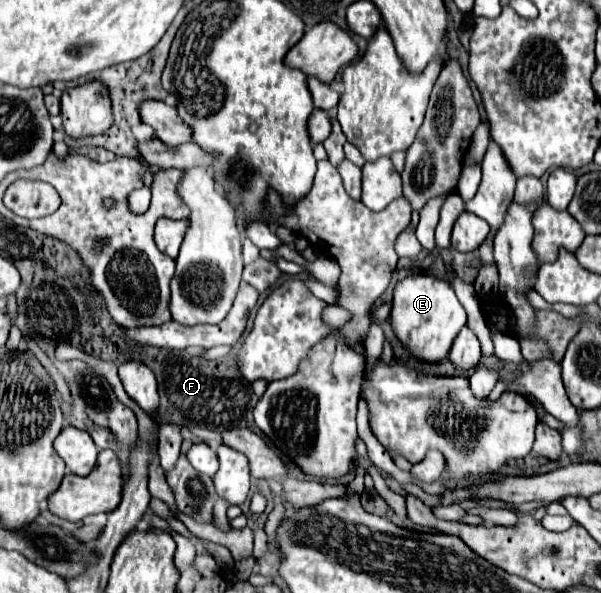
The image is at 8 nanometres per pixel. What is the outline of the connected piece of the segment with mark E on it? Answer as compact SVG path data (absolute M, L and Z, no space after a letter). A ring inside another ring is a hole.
M428 273L408 275L394 287L394 301L390 323L398 339L420 359L436 363L444 359L458 331L466 325L466 311L458 301L454 287L448 279L440 279Z

